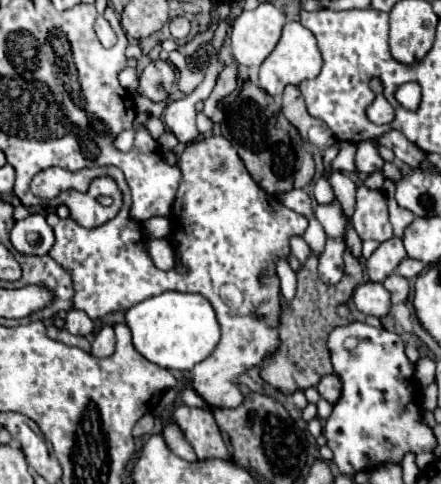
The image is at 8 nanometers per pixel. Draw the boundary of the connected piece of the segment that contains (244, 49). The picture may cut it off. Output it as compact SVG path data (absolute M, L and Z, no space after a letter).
M262 2L252 12L244 10L230 30L234 60L258 68L278 44L286 22L284 12L270 2Z

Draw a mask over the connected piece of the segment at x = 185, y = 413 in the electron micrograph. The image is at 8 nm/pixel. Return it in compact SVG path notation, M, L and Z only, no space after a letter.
M178 406L170 416L180 424L186 440L192 444L198 460L206 458L228 458L226 444L216 426L210 410L198 410L188 406Z

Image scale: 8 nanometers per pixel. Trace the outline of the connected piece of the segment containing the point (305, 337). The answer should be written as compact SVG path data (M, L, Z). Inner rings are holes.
M346 250L344 254L344 276L338 284L326 286L320 282L316 272L316 256L310 254L306 264L298 270L298 290L292 302L282 302L280 306L280 324L278 324L278 336L280 344L274 354L270 354L260 364L260 378L268 382L272 388L280 390L282 394L292 394L296 390L306 390L310 386L316 386L324 374L332 372L330 366L330 354L326 348L326 338L336 326L348 324L348 318L340 318L336 314L336 308L340 304L346 304L354 292L354 288L364 282L364 268L362 264Z

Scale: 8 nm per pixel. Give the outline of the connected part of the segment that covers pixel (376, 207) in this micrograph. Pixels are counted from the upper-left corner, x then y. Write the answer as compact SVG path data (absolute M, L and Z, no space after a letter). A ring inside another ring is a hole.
M358 186L352 224L360 240L376 240L376 242L390 240L394 234L392 224L388 220L386 194L382 190L370 190L366 186Z

